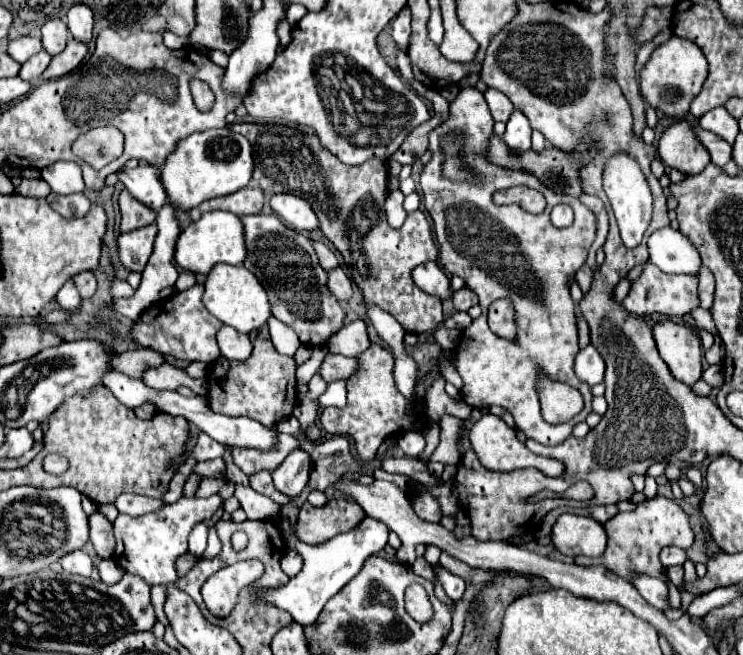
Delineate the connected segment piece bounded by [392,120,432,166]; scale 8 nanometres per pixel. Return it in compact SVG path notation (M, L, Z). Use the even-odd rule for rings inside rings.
M430 120L420 124L418 128L414 128L414 136L408 136L410 140L404 140L402 146L398 148L398 152L394 152L392 160L404 164L414 164L414 160L418 160L426 150L428 150L428 134L432 130Z

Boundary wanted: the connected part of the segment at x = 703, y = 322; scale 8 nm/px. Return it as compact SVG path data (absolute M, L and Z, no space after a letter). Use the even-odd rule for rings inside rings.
M696 308L690 316L692 316L692 320L694 320L696 328L706 330L706 332L710 332L710 334L716 334L716 326L714 326L714 320L712 320L712 316L710 316L710 310Z

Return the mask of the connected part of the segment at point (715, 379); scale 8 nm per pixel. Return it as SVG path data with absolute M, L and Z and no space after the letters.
M710 365L702 372L702 378L711 386L720 388L724 383L722 365Z

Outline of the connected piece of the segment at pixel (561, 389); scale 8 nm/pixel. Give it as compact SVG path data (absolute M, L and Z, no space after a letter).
M546 374L536 380L536 390L542 404L542 416L546 422L566 422L580 412L580 392L568 384L554 382Z

